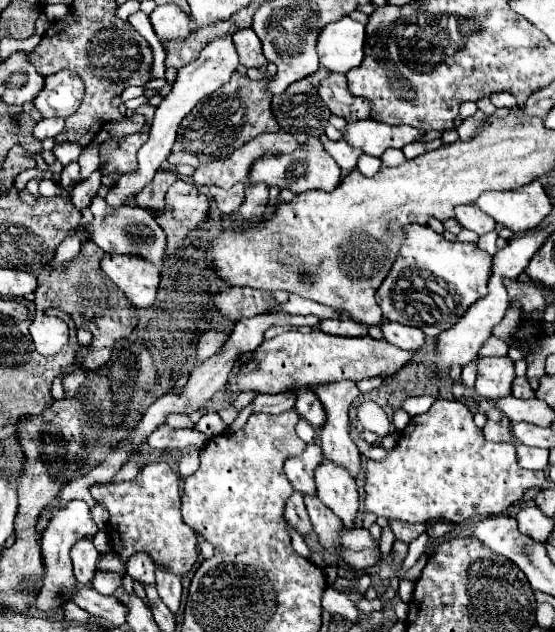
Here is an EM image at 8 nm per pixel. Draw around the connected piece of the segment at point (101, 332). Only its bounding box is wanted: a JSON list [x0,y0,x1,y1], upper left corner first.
[35,240,139,370]

